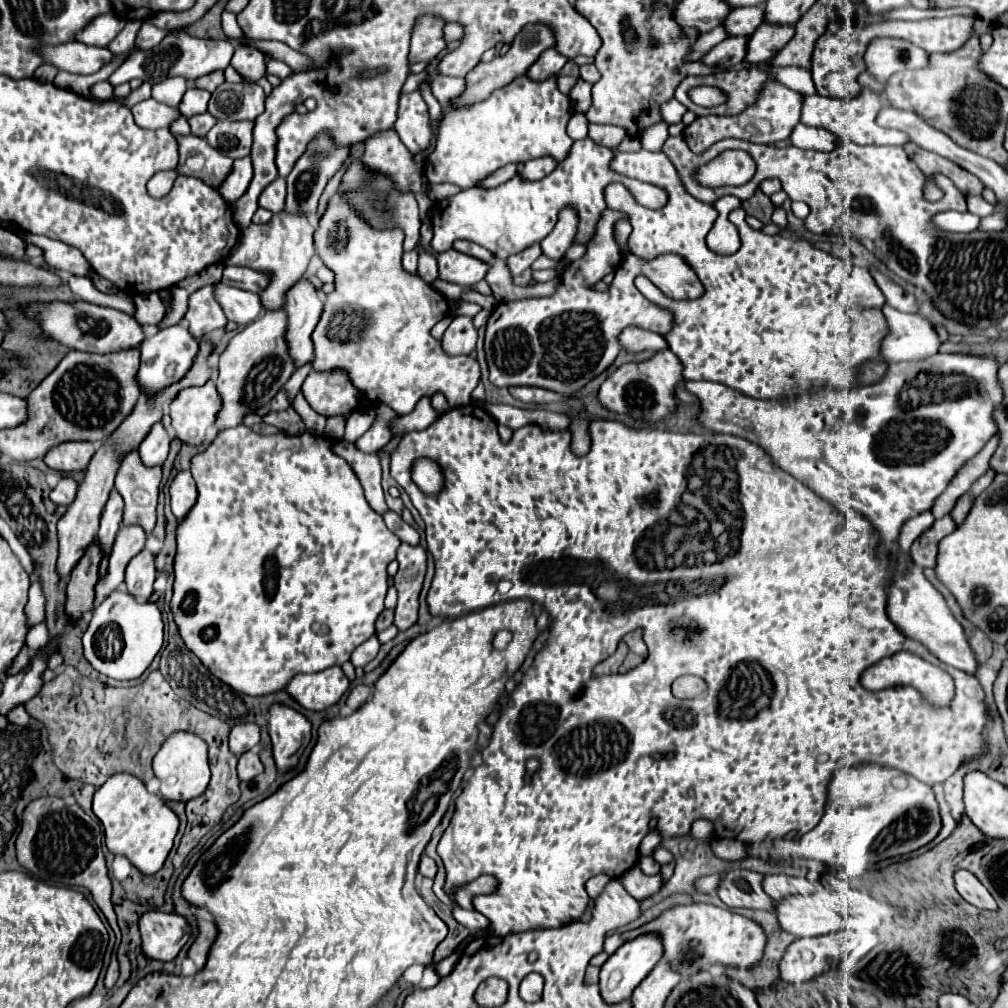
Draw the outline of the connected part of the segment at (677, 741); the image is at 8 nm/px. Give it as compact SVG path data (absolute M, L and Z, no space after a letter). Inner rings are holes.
M468 403L468 405L462 405L462 407L454 407L446 413L442 413L438 417L438 421L434 421L434 425L430 425L428 429L424 429L422 433L408 433L406 437L400 439L398 447L390 453L390 475L394 477L394 481L404 487L404 491L410 495L412 499L412 505L420 511L424 523L426 523L426 541L428 541L428 551L434 555L434 563L436 563L436 575L434 575L434 581L432 581L432 587L428 591L428 607L430 607L430 613L432 615L442 615L442 617L460 617L460 615L466 615L470 611L476 611L476 609L484 609L488 605L496 605L500 603L500 599L532 599L536 603L542 603L544 609L552 615L554 623L552 623L552 629L550 629L550 637L548 637L548 643L546 647L536 655L532 667L526 671L526 675L522 677L522 683L518 683L518 687L512 691L512 707L504 709L502 711L502 717L498 719L498 723L494 725L494 731L492 731L492 737L490 737L490 745L486 749L482 749L482 759L484 763L480 767L474 769L472 777L466 781L466 787L462 789L460 797L456 799L456 811L454 811L454 817L448 825L448 829L444 831L440 843L438 843L438 855L442 857L442 863L446 867L446 873L448 873L448 879L446 879L446 893L452 895L454 887L460 887L468 881L474 881L478 879L480 875L492 875L498 879L498 887L496 891L492 891L486 895L476 895L473 898L473 904L476 906L476 911L482 913L488 921L490 921L490 929L498 935L510 935L510 933L520 933L520 931L526 931L526 929L550 929L550 927L562 927L562 925L568 925L570 921L578 921L582 917L582 913L586 911L588 907L588 893L584 889L586 881L594 875L600 875L600 873L606 873L606 875L612 875L612 877L620 877L622 873L626 873L632 865L636 865L636 857L638 857L638 845L640 841L646 837L646 833L650 831L648 827L648 821L652 817L658 819L658 833L662 835L662 839L670 839L670 837L682 837L682 835L688 835L692 823L696 819L708 819L712 821L714 825L714 833L716 837L720 839L736 839L736 841L742 841L746 845L754 845L754 843L764 843L764 841L772 841L772 839L780 839L780 837L788 837L790 833L796 833L796 835L804 835L808 831L812 831L822 815L824 815L824 805L826 805L826 795L828 795L828 783L832 779L832 773L840 767L854 767L854 765L860 765L860 763L874 763L874 765L880 765L880 767L890 767L890 769L898 769L902 773L908 773L916 779L920 779L922 783L926 785L936 785L936 783L944 783L960 765L964 765L966 761L972 761L972 759L978 759L980 755L986 755L988 753L988 745L986 745L986 737L984 737L984 729L990 721L990 713L986 709L986 701L984 701L984 691L978 683L978 679L974 675L966 675L964 671L958 671L942 661L938 661L922 643L914 641L914 639L908 639L906 635L902 635L902 631L888 619L886 615L886 601L888 601L888 585L892 581L894 575L898 575L898 563L896 559L890 555L890 553L882 553L878 551L880 549L880 537L876 533L876 529L872 527L872 523L864 517L864 515L858 515L856 521L846 521L846 517L836 509L832 507L828 501L824 501L822 497L818 497L810 487L806 487L802 481L794 479L790 473L782 471L772 459L770 455L766 457L764 449L756 443L750 443L742 437L734 437L734 435L714 435L714 433L702 433L702 435L696 435L696 433L664 433L664 431L658 431L658 429L632 429L632 427L626 427L624 423L620 421L590 421L588 423L588 433L590 433L590 451L584 455L584 457L578 457L572 453L570 449L570 439L572 439L572 433L570 429L564 429L564 431L542 431L538 425L526 425L526 427L520 427L512 433L510 441L508 443L500 443L500 437L498 437L498 431L496 431L496 421L492 415L488 415L488 411L480 405L474 405L474 403ZM418 457L438 457L438 467L444 471L444 485L442 485L442 491L438 495L424 495L418 485L412 481L412 465ZM656 491L658 493L658 503L656 505L648 505L648 503L642 503L642 493L652 493ZM494 575L496 579L508 579L512 581L512 589L506 593L506 595L500 595L494 585L488 583L488 577ZM616 615L624 615L628 617L628 623L624 627L614 627L612 625L612 617ZM634 629L642 629L642 635L650 635L650 653L648 657L640 663L640 667L624 673L624 675L604 675L604 677L592 677L592 669L608 659L614 651L616 651L616 645L620 641L620 633L630 633ZM898 651L910 651L918 657L922 657L924 661L930 661L932 665L938 665L940 669L944 669L952 679L954 679L954 685L956 685L956 695L952 699L952 703L948 707L940 707L940 709L934 709L914 687L910 685L896 685L896 687L888 687L888 689L882 689L882 691L868 691L860 685L860 675L874 663L878 663L880 659L884 657L890 657ZM682 675L696 675L696 677L702 677L706 683L708 683L708 693L704 697L698 697L698 699L688 699L688 701L682 701L682 699L676 699L672 693L670 693L670 685L674 679L682 677ZM574 689L586 689L580 697L574 697ZM530 759L538 759L540 767L528 777L528 771L526 771L526 763Z

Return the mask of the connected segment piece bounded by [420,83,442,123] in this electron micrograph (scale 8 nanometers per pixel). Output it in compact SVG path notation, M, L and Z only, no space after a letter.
M422 83L422 85L420 85L420 89L422 89L422 97L424 97L426 105L428 105L430 121L434 123L434 121L438 121L438 119L440 119L440 113L442 113L442 109L440 109L440 103L434 99L434 95L432 95L432 91L430 91L430 87L428 87L426 83Z

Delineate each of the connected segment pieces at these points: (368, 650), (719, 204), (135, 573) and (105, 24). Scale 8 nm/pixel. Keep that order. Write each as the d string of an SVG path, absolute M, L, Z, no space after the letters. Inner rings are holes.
M374 635L374 637L370 637L368 641L364 641L362 645L358 645L358 649L354 649L354 653L352 653L352 657L350 657L350 663L352 663L354 667L364 667L366 663L370 663L370 661L376 657L378 649L380 649L380 645L378 645L378 639L376 639L376 635Z
M726 195L726 197L718 199L718 201L714 203L714 207L718 209L718 213L720 213L722 217L726 217L730 211L734 211L734 209L740 207L740 199L738 199L738 197L732 197L732 195Z
M144 549L130 561L126 569L128 593L132 593L138 599L150 599L154 579L156 579L154 555L148 549Z
M104 13L102 17L96 17L86 25L86 29L80 29L74 33L74 41L86 43L86 45L96 45L96 47L106 47L122 29L126 21L122 21L114 13Z

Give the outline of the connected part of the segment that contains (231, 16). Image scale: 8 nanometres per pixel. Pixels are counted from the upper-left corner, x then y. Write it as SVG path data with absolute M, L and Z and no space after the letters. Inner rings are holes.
M230 11L222 13L222 29L230 39L236 39L236 41L242 41L242 43L248 41L248 37L242 33L242 29L236 23L236 13L230 13Z

